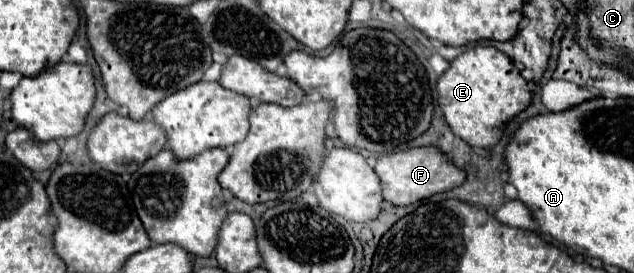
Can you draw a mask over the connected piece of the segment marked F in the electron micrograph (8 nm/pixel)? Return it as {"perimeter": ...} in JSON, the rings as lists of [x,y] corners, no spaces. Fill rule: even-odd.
{"perimeter":[[[411,148],[395,154],[385,154],[375,162],[375,174],[381,180],[383,198],[395,206],[407,206],[417,200],[429,198],[433,194],[451,190],[453,186],[461,186],[465,180],[465,172],[455,168],[455,182],[453,182],[453,164],[443,160],[441,150],[429,148]]]}

